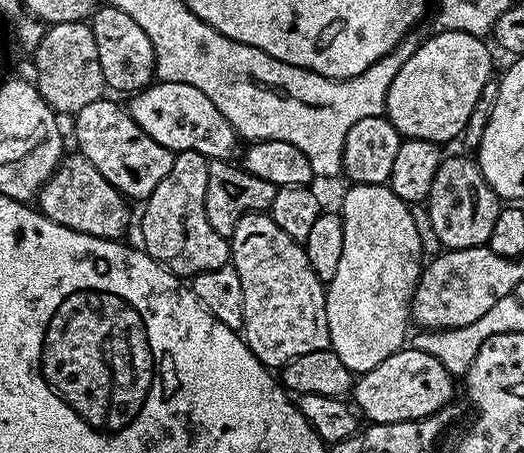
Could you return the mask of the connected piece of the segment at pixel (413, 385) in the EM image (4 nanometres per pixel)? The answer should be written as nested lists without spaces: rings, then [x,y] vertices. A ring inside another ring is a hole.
[[[406,346],[391,354],[391,358],[383,358],[375,370],[360,373],[351,389],[351,400],[356,411],[364,419],[366,416],[369,424],[398,424],[408,420],[422,420],[440,408],[447,407],[455,399],[453,384],[455,378],[447,366],[439,362],[439,358]]]

